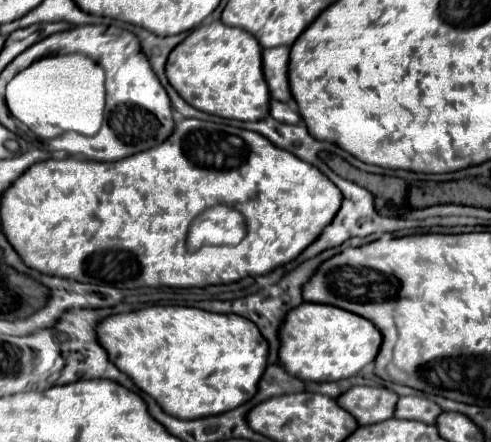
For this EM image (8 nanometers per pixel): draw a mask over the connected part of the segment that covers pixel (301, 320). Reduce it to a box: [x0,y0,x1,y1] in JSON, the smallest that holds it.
[279,302,383,382]

